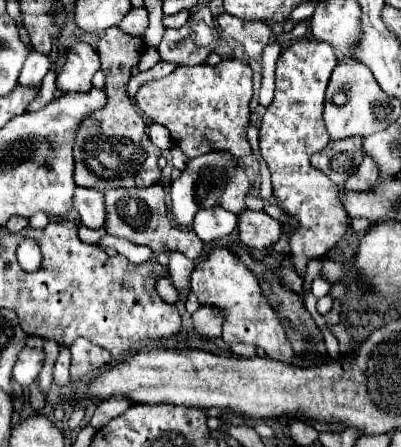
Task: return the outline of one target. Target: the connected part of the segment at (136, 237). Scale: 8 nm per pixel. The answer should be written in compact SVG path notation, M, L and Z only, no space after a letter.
M153 184L147 188L117 188L107 190L105 194L105 206L107 206L107 220L105 228L107 234L127 238L135 244L145 244L153 252L181 252L189 260L195 260L203 252L203 242L197 238L195 232L183 232L177 224L171 224L167 218L167 206L165 206L165 192L161 184Z

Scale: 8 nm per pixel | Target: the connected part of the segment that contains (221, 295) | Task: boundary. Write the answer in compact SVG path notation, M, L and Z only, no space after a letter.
M211 248L205 254L205 260L201 266L193 270L191 276L191 290L195 292L197 300L201 306L215 306L223 310L225 320L223 320L223 342L233 344L233 342L245 342L245 344L255 344L261 346L269 358L279 360L279 362L293 362L293 348L289 346L285 328L275 314L273 306L265 298L259 278L239 260L239 256L231 254L227 248Z

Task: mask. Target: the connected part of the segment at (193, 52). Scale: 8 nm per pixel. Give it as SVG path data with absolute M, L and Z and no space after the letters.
M183 26L177 30L165 30L163 40L157 46L157 52L163 62L175 66L195 66L195 64L203 64L217 46L219 46L219 34L215 34L211 46L197 48L189 38L189 26Z

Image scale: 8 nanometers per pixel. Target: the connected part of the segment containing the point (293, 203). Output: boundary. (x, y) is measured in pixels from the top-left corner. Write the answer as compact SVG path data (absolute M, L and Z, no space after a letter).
M301 40L301 42L295 42L289 48L285 48L277 60L275 98L267 106L267 112L263 114L263 124L259 130L259 148L261 148L263 160L269 166L269 172L271 172L273 194L279 200L281 208L299 222L299 228L291 236L291 260L301 276L305 274L305 264L309 260L315 260L315 258L321 258L323 254L327 254L341 240L341 236L345 234L347 224L349 224L347 222L349 216L339 200L341 186L331 182L323 172L313 168L309 162L311 154L323 150L329 144L329 134L323 126L323 100L325 100L327 82L329 82L329 76L331 76L335 64L337 64L337 58L335 58L331 46L321 44L321 42Z

